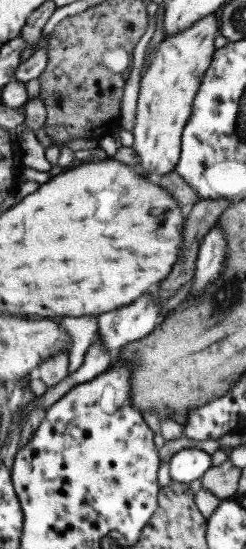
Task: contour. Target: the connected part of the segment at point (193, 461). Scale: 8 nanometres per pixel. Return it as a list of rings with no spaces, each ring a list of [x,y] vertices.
[[[180,449],[168,461],[169,477],[180,483],[200,480],[210,467],[210,455],[200,449]]]

